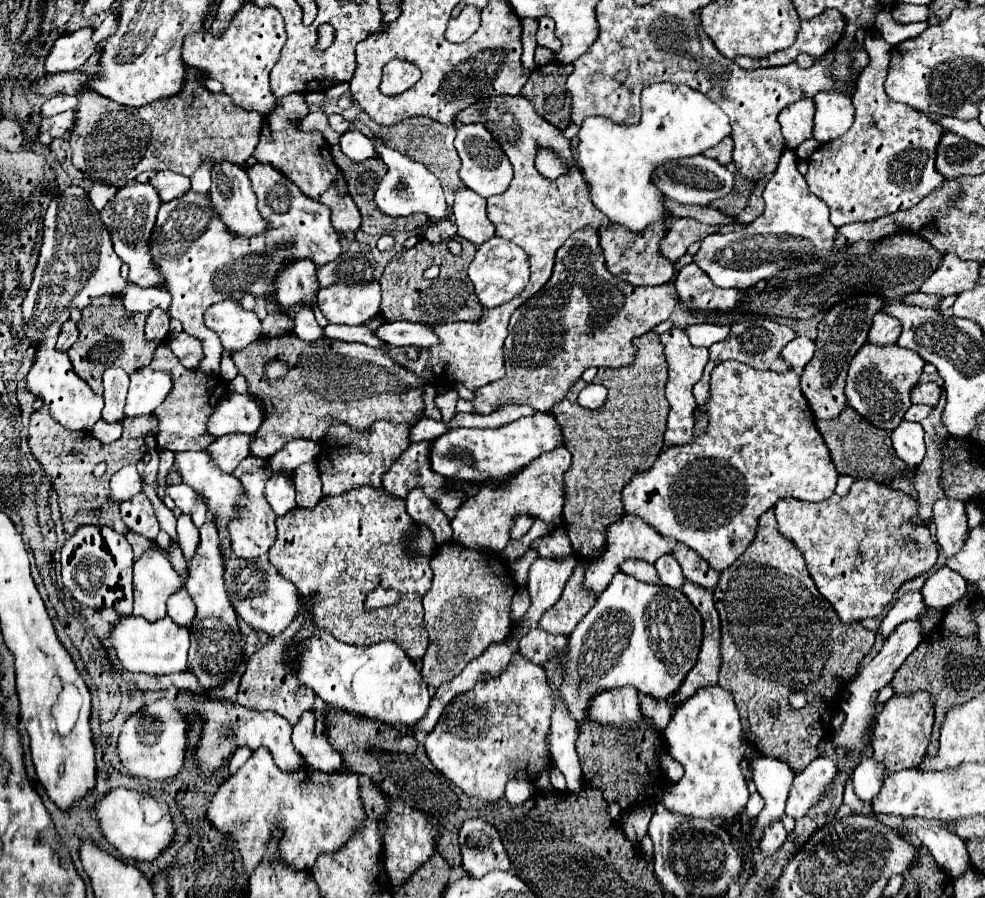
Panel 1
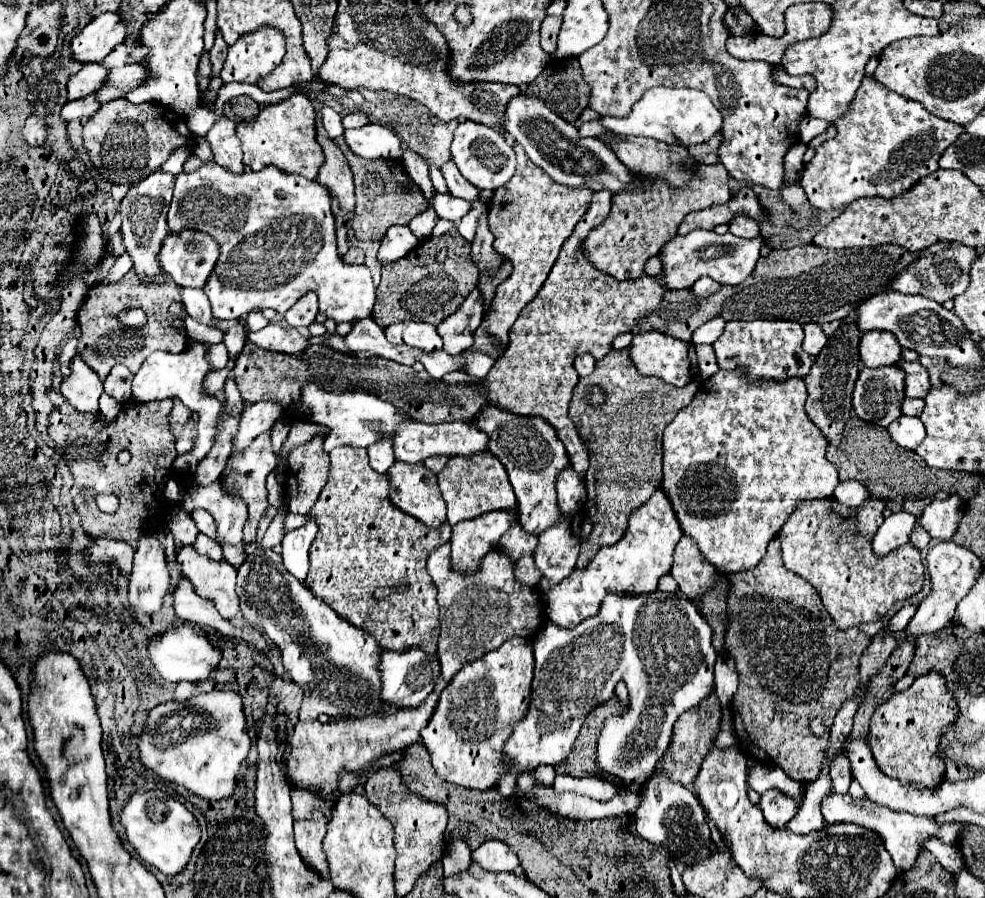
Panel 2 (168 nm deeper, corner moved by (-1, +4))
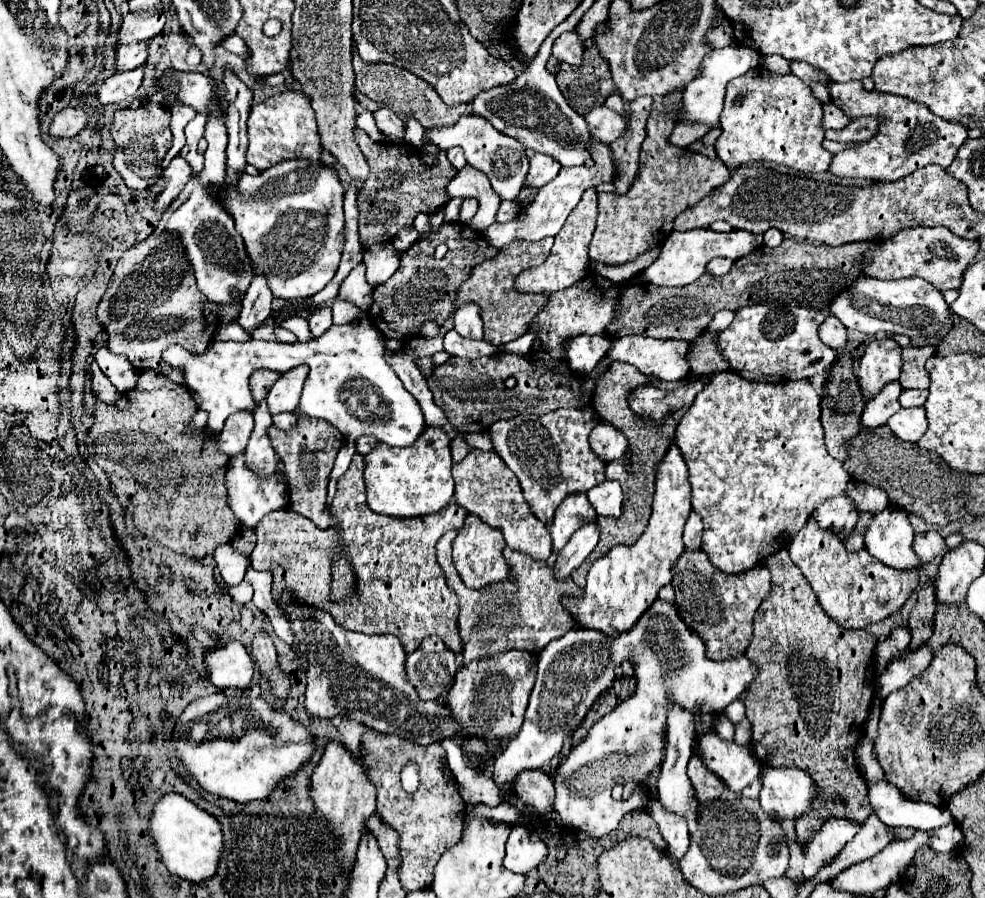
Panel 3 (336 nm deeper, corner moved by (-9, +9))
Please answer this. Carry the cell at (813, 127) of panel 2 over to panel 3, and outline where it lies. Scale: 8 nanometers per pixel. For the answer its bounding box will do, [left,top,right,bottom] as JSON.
[824,102,852,130]

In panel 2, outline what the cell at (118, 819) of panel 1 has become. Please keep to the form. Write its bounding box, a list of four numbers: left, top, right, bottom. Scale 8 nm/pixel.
[120,789,200,875]

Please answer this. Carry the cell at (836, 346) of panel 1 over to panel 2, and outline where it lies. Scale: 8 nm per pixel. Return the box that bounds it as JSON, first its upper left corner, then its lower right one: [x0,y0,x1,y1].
[804,321,860,443]

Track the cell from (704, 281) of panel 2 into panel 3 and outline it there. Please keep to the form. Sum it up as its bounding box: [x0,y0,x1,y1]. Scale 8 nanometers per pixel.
[706,258,732,276]

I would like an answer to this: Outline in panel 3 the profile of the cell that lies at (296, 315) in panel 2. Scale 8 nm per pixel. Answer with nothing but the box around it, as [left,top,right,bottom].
[308,308,332,338]

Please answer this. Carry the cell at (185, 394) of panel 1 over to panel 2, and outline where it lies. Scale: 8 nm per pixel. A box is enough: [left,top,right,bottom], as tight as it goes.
[168,397,190,439]

